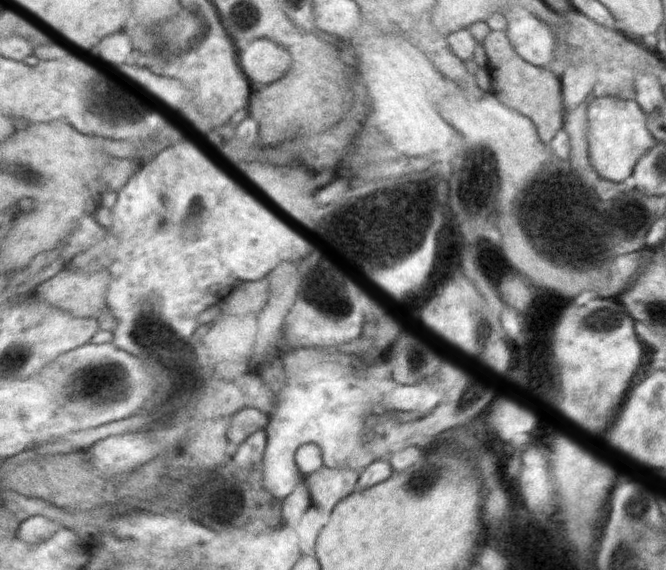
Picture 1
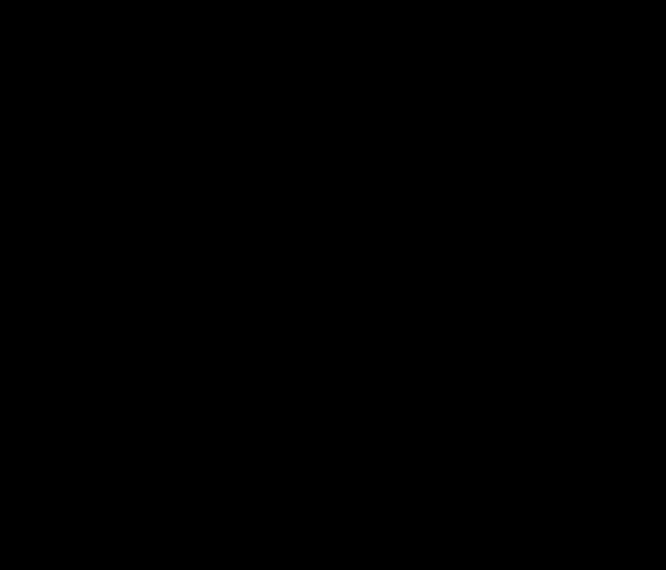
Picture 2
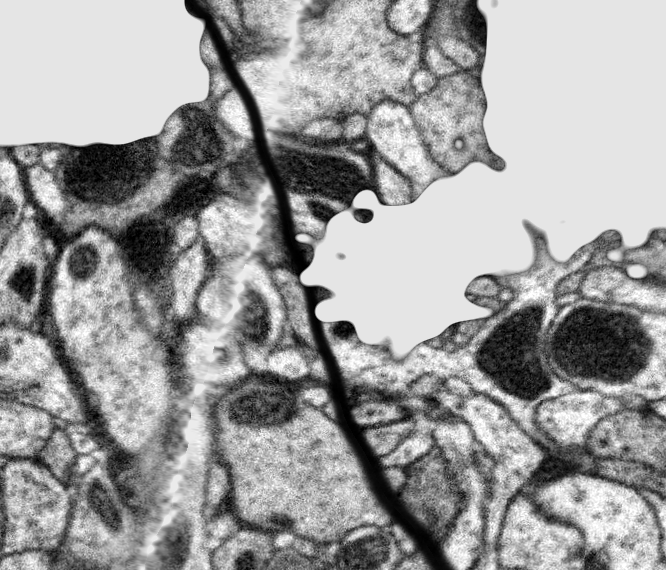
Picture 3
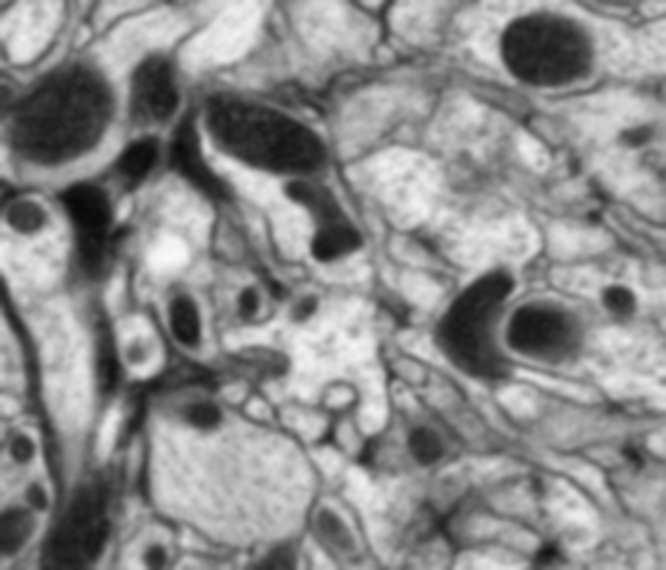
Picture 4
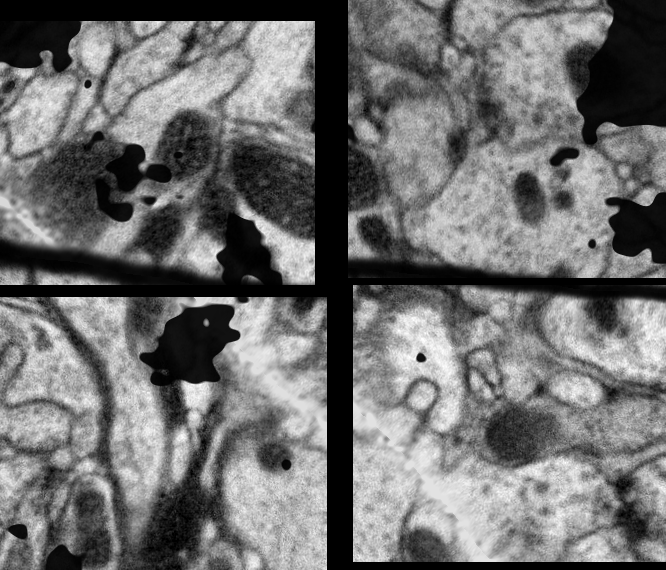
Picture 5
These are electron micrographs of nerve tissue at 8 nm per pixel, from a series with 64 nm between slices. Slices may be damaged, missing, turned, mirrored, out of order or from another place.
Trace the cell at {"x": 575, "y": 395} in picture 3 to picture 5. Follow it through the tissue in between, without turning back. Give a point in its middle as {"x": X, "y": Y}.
{"x": 576, "y": 388}

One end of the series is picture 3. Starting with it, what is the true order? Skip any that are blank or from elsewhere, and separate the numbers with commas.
3, 4, 1, 5

